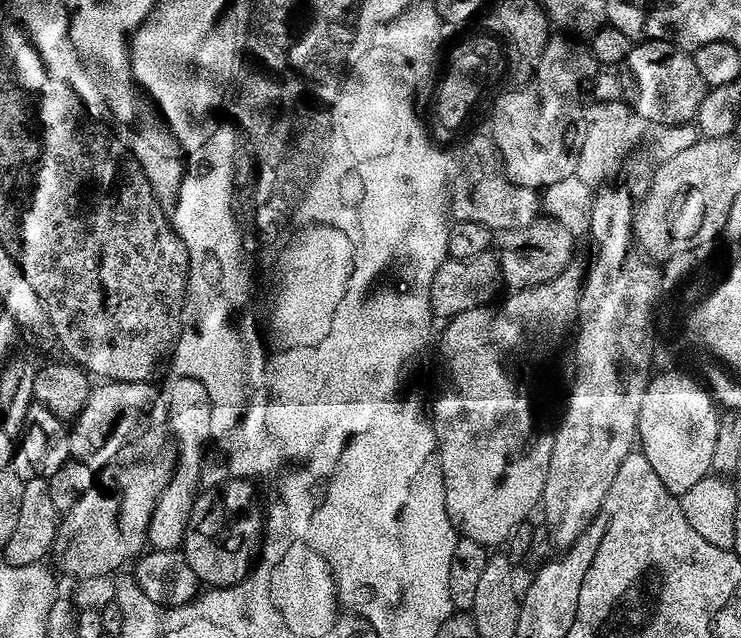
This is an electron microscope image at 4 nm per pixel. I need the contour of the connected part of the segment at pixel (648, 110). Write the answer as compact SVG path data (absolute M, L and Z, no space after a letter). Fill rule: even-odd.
M641 40L633 43L630 54L622 65L623 99L634 111L656 124L687 124L695 121L696 112L709 91L702 82L702 74L698 74L698 66L694 66L691 55L685 49L665 40Z

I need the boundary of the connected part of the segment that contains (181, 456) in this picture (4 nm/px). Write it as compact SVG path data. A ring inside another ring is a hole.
M176 376L173 384L166 388L168 401L168 431L176 438L176 456L172 466L172 477L166 482L166 490L158 498L154 506L154 514L148 527L147 547L157 552L175 552L183 545L186 526L190 522L190 514L194 510L194 502L200 487L200 471L206 455L204 447L212 440L210 430L210 394L206 394L206 386L195 378Z

